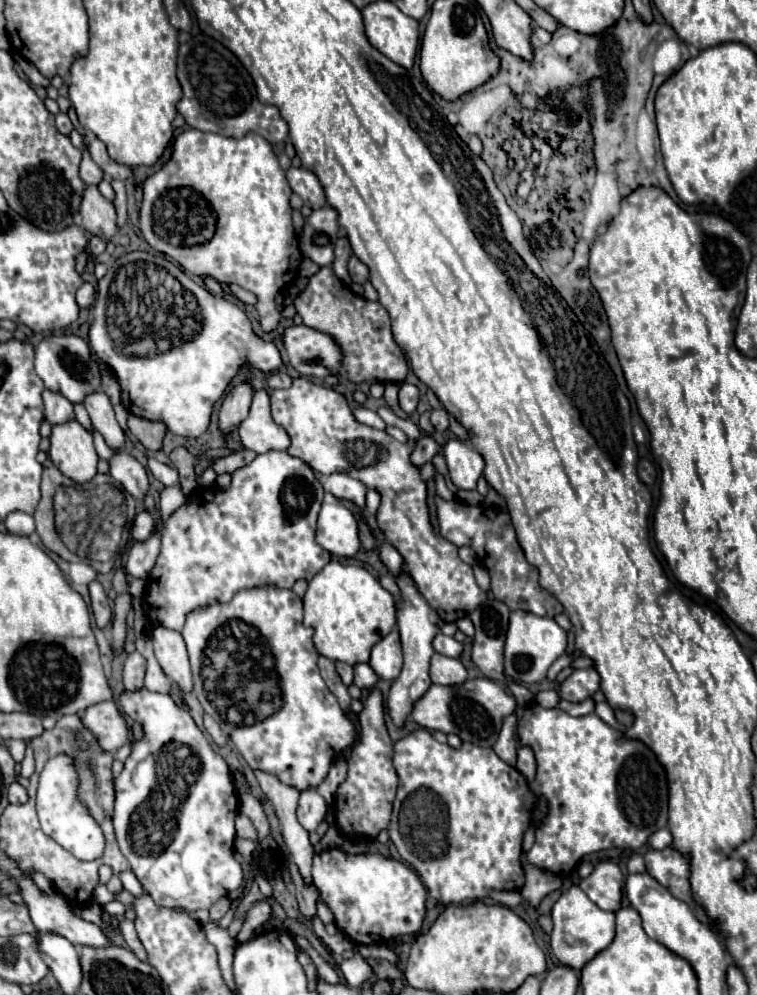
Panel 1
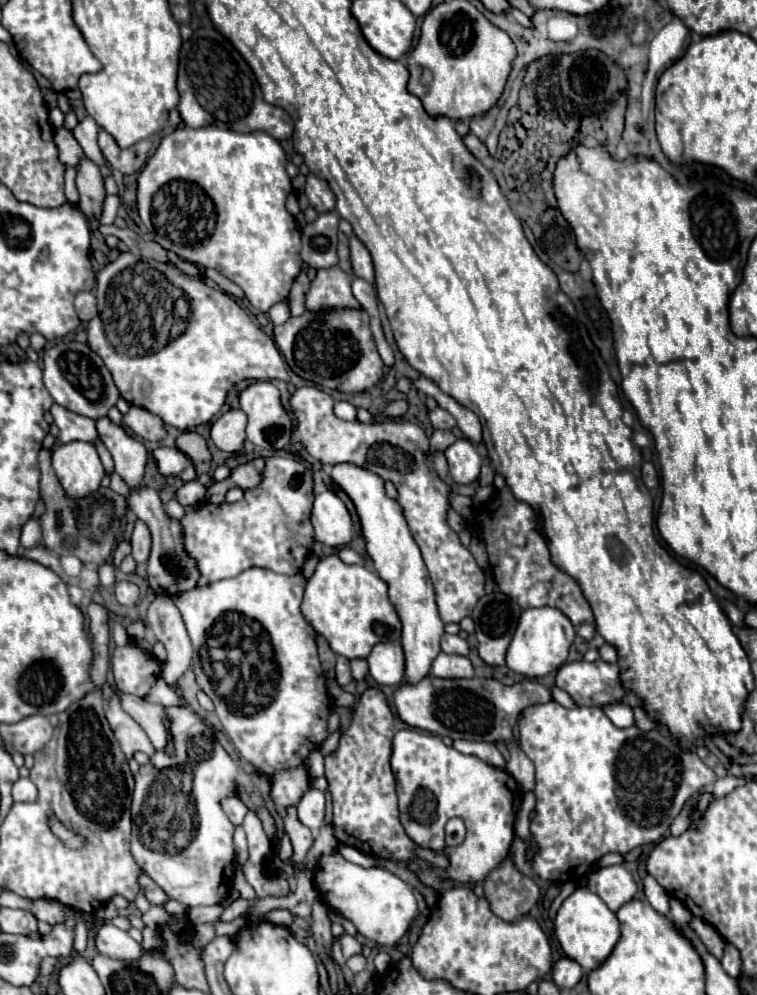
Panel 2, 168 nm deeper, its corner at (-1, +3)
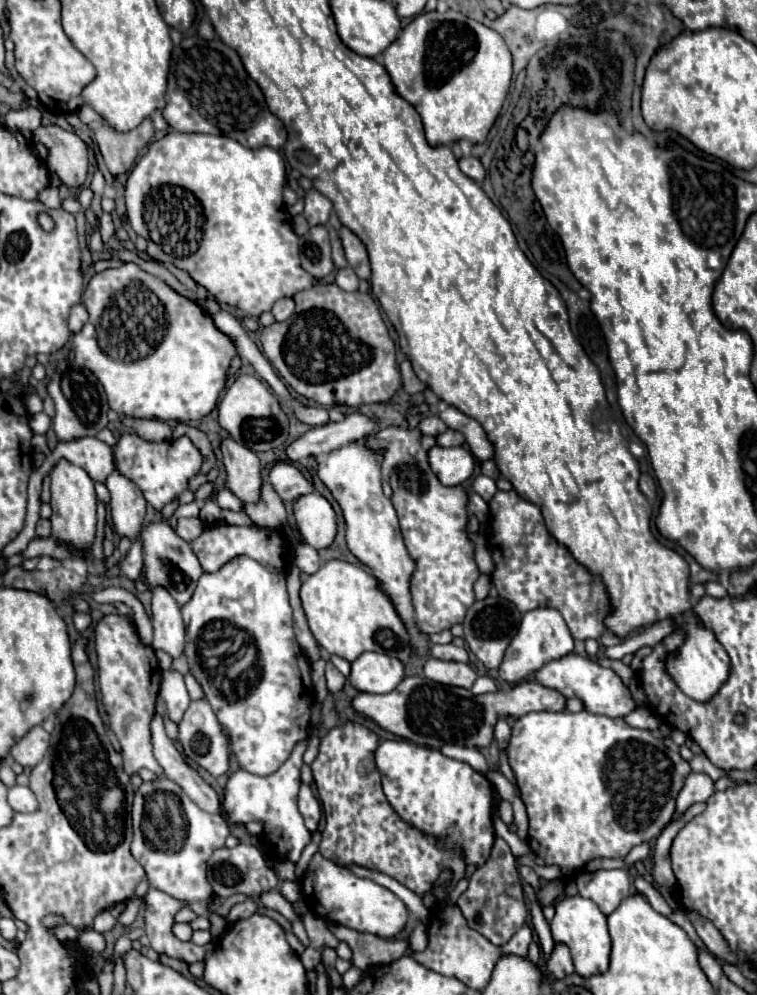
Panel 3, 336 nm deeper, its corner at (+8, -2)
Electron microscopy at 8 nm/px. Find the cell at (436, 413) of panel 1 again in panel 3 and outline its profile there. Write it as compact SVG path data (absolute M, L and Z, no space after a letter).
M436 415L426 417L426 419L420 421L420 431L422 431L424 435L432 435L432 437L436 437L436 435L444 433L446 429L448 429L448 427L444 425L444 421L442 421L440 417L436 417Z

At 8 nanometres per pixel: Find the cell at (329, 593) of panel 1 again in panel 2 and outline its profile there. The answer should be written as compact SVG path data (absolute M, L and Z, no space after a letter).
M339 556L323 558L307 582L301 606L315 632L325 636L335 654L367 658L379 642L401 640L401 620L387 596L387 584L361 564L345 564Z

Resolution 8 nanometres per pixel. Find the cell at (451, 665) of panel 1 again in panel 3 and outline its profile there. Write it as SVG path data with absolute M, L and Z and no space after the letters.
M428 657L424 665L424 675L436 683L454 685L454 687L466 687L470 689L476 681L476 673L468 663L456 663L456 661L442 661Z

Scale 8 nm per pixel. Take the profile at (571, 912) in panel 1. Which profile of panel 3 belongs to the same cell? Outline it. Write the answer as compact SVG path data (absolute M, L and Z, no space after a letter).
M580 895L574 897L564 897L556 903L556 915L550 921L552 937L554 943L564 943L574 959L576 973L582 975L584 979L604 973L608 969L610 961L610 933L606 927L606 915L592 903L590 899L584 899Z

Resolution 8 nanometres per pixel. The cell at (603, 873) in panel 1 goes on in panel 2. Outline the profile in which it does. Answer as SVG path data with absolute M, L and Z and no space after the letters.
M605 866L599 868L589 876L589 886L591 892L595 892L611 912L617 912L623 904L627 904L635 892L637 884L625 866Z

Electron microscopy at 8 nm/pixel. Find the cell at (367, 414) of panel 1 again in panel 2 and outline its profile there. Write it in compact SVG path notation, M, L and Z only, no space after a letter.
M337 402L335 408L333 408L333 412L335 412L335 416L341 418L341 420L355 420L355 414L357 414L355 406L349 404L349 402Z

